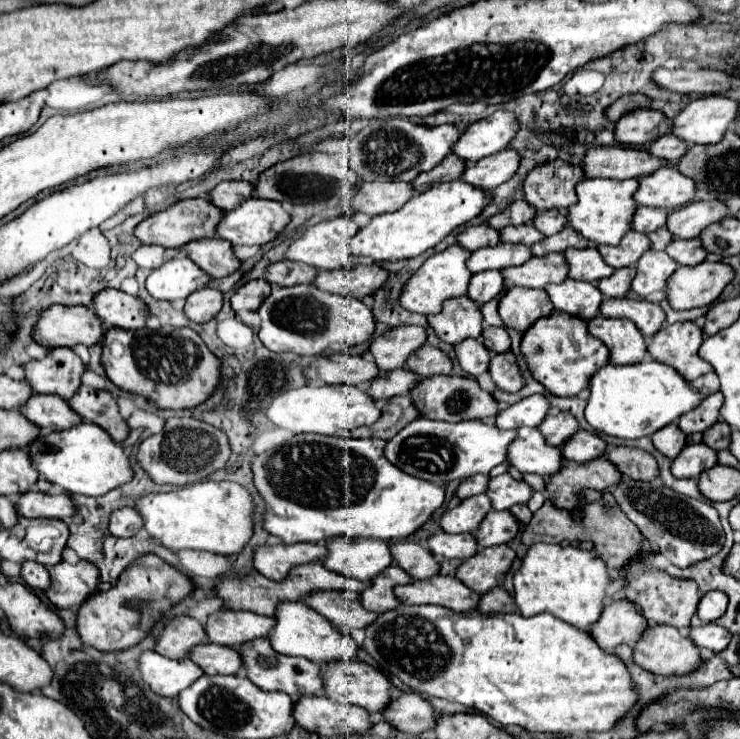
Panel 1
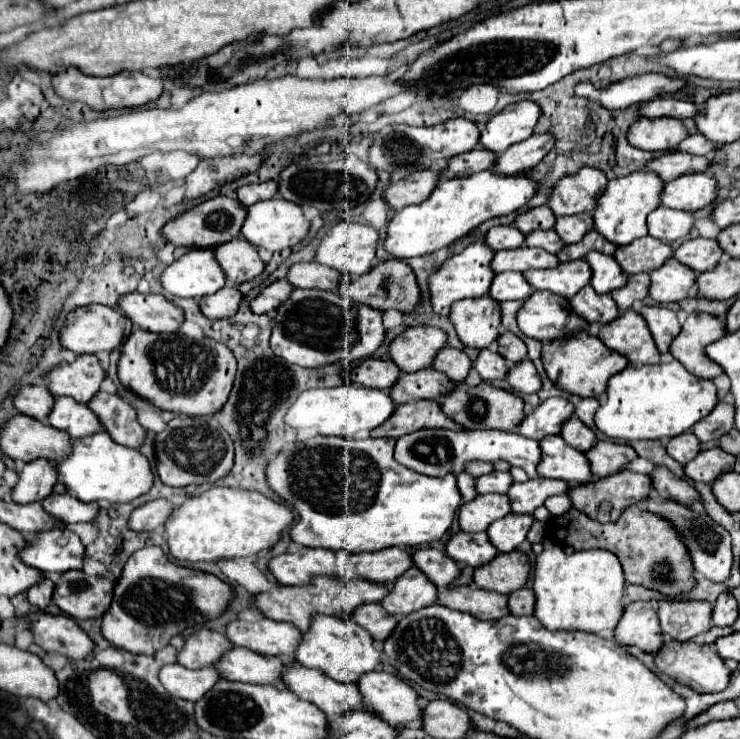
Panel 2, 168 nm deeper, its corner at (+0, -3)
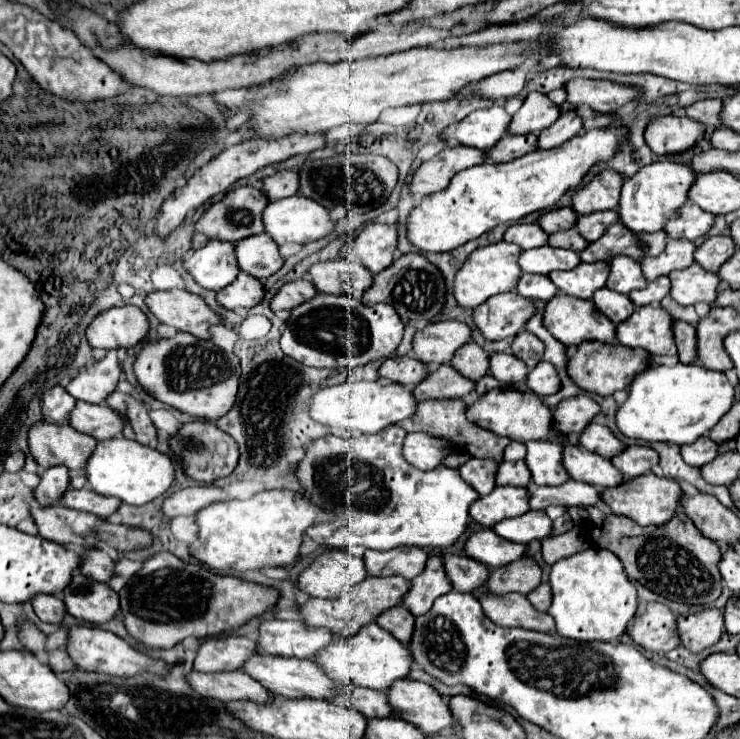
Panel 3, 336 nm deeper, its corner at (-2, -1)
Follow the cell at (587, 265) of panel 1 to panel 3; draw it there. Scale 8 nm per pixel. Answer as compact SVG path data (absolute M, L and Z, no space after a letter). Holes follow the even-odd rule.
M625 256L611 260L611 274L607 280L607 288L613 292L629 294L633 290L641 290L647 286L647 280L641 272L641 266Z

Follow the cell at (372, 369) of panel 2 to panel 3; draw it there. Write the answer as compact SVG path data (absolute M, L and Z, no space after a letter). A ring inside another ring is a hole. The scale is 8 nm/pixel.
M411 356L387 358L379 368L379 376L383 380L393 380L405 386L417 386L427 374L429 374L429 368L421 360Z

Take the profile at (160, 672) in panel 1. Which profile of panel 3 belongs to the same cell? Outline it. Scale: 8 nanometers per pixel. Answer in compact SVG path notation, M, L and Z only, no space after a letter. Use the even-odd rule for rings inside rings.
M191 672L187 676L191 686L199 690L201 696L233 702L233 700L251 700L257 704L269 704L271 692L263 690L263 686L251 678L247 672L217 672L217 674L203 674L203 672Z

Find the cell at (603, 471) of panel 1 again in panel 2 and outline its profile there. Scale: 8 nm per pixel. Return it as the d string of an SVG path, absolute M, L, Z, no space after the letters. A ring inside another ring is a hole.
M621 470L615 474L609 474L605 478L595 478L589 484L579 484L575 488L571 488L567 492L567 496L571 498L573 508L577 508L579 512L587 514L589 518L605 524L609 520L617 520L617 516L621 514L621 508L629 506L629 504L639 504L641 500L645 500L645 496L649 494L651 488L651 480L647 474L635 474L629 470Z

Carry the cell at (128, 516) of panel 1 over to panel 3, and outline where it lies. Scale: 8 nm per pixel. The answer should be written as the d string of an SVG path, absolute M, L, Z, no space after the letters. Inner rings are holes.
M193 486L175 492L169 496L163 504L163 512L167 518L175 516L195 516L197 510L215 504L215 502L225 502L229 500L227 492L217 486Z

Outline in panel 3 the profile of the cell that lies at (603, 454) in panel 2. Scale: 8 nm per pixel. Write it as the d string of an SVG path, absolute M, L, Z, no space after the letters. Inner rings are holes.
M629 446L623 454L615 456L611 462L615 464L617 470L625 474L627 480L633 480L637 476L651 472L651 468L659 464L659 454L647 446Z

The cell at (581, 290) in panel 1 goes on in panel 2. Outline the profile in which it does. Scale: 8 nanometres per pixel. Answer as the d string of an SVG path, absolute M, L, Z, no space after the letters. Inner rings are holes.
M591 286L581 288L573 298L567 300L569 308L585 322L611 322L617 318L617 304L609 294L597 294Z

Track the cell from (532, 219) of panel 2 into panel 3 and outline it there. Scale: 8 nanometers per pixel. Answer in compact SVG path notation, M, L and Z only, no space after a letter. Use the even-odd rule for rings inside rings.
M557 208L557 210L543 212L541 220L539 220L543 230L547 230L549 234L575 228L575 222L577 222L577 212L573 208Z

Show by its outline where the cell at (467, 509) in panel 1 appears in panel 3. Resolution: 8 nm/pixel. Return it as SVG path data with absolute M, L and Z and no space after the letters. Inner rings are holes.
M497 486L491 494L471 504L471 518L485 528L493 528L505 518L521 516L529 510L529 490L519 486Z

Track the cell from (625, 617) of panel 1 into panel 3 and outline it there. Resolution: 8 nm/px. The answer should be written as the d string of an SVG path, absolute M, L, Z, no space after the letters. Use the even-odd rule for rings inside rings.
M657 602L639 604L637 614L627 626L627 634L635 644L649 652L669 652L679 646L675 614Z

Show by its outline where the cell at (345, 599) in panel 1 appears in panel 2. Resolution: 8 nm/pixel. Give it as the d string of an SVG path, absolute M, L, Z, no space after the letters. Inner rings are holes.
M375 602L357 606L355 612L349 616L349 620L363 626L377 642L383 642L385 636L393 632L393 624L397 624L397 620L393 616L387 618L387 612L381 608L381 604L375 604Z

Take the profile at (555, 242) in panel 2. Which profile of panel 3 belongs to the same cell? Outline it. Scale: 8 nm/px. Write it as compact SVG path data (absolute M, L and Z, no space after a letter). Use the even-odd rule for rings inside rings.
M571 228L571 230L561 230L557 234L551 234L549 244L555 246L555 248L569 248L569 250L581 252L581 250L587 248L589 242L575 228Z

